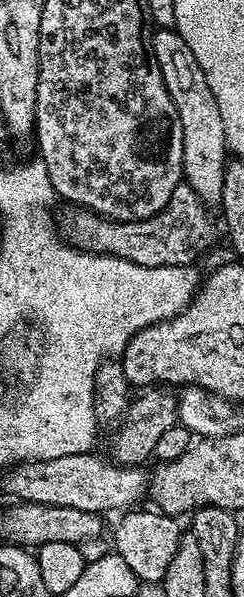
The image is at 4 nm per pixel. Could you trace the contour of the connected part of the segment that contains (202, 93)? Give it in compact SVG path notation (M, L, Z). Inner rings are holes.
M157 28L151 36L151 47L159 70L163 74L163 82L171 94L171 102L175 102L175 110L179 110L179 126L183 126L183 170L184 183L199 194L206 206L220 205L223 194L223 174L227 163L227 145L223 134L223 118L219 118L219 106L215 103L215 94L211 94L211 86L207 86L207 78L203 74L203 66L195 62L195 54L191 54L191 46L183 42L176 28Z

